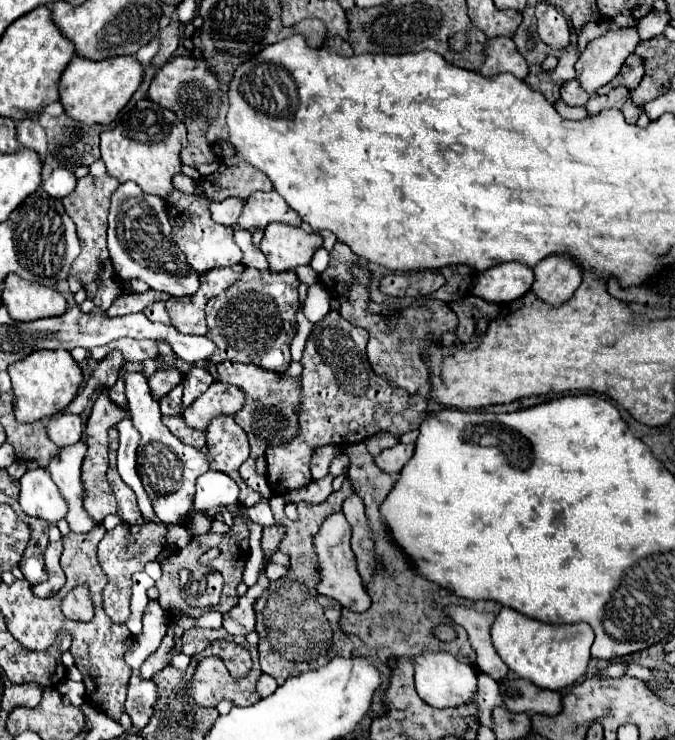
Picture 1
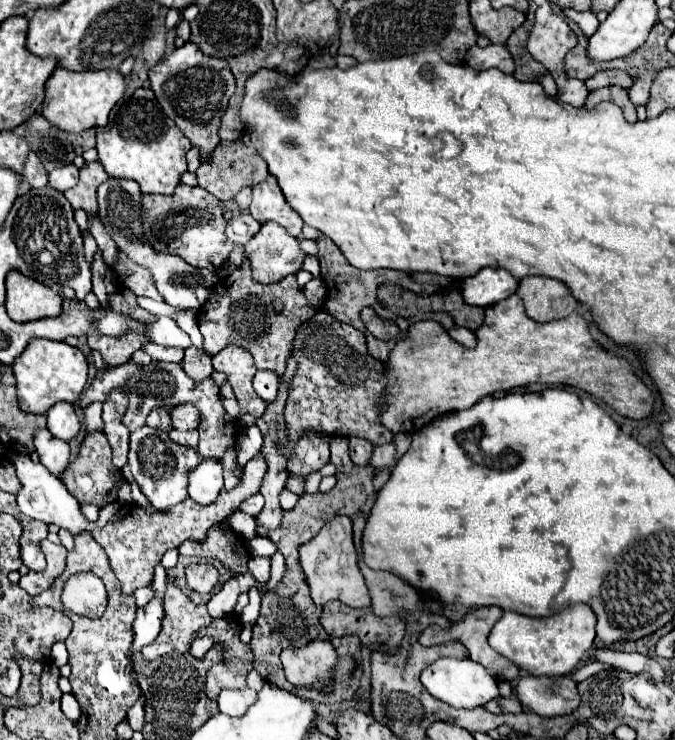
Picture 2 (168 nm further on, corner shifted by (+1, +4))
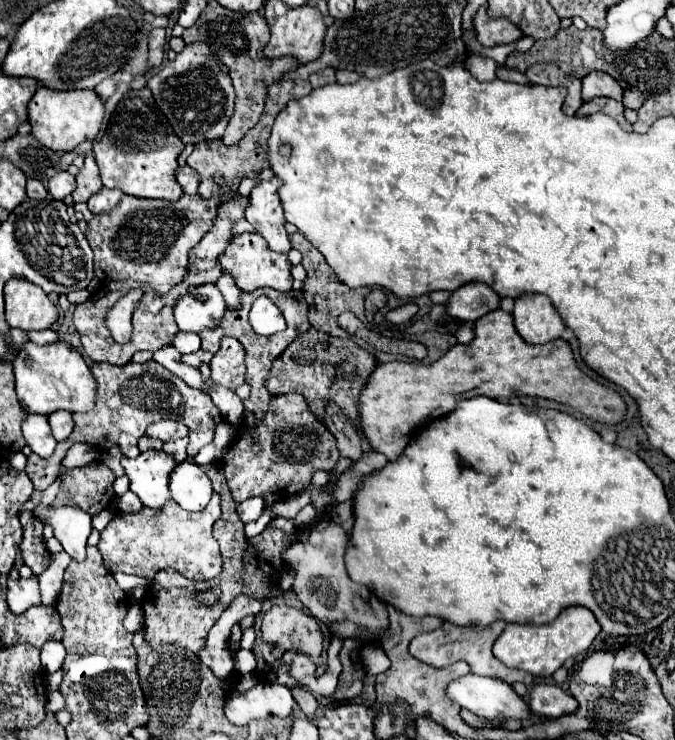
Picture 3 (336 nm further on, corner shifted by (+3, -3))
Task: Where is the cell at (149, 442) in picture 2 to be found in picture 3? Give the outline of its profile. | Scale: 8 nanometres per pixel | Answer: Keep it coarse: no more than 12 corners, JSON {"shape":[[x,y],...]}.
{"shape":[[164,451],[124,457],[124,471],[142,505],[162,509],[178,463]]}

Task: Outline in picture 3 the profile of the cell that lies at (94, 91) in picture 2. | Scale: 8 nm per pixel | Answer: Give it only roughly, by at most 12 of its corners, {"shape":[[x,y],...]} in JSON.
{"shape":[[40,85],[32,135],[54,151],[96,139],[104,101],[94,89]]}

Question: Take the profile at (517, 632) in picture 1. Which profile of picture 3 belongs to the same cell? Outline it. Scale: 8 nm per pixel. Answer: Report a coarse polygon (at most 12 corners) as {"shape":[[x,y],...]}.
{"shape":[[586,607],[546,625],[508,623],[494,657],[548,679],[592,645]]}

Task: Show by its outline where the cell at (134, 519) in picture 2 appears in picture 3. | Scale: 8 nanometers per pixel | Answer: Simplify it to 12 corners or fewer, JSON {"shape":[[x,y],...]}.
{"shape":[[176,501],[118,513],[100,533],[110,573],[188,579],[222,569],[212,525]]}

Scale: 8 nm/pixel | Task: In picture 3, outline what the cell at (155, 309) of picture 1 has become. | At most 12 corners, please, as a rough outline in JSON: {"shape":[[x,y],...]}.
{"shape":[[124,195],[88,223],[94,275],[168,293],[220,197]]}

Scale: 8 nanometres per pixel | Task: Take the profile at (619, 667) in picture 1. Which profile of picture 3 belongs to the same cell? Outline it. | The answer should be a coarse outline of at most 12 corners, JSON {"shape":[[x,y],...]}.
{"shape":[[538,683],[530,711],[556,719],[578,709],[576,699],[554,683]]}

